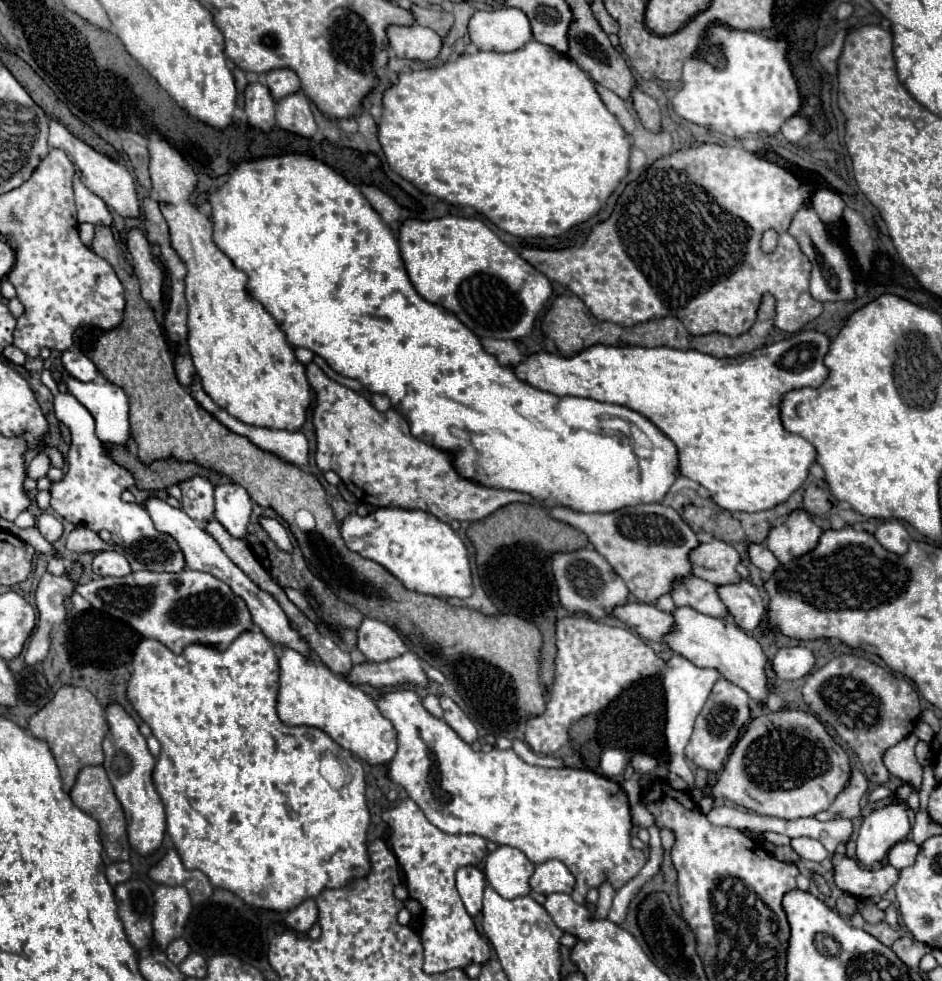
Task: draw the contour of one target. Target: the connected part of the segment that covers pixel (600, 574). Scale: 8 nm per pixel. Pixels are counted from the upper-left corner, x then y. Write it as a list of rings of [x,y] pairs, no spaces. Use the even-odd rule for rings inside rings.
[[[580,548],[574,552],[554,552],[552,572],[554,572],[560,602],[568,612],[586,612],[592,618],[602,618],[614,606],[624,604],[628,598],[628,588],[624,580],[612,570],[612,566],[596,550]]]

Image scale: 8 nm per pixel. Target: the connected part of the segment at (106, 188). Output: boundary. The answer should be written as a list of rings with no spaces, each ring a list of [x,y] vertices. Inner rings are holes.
[[[50,120],[48,146],[50,146],[50,148],[60,148],[60,150],[64,150],[64,152],[70,156],[72,164],[84,174],[84,186],[86,186],[88,190],[92,190],[96,196],[100,196],[100,198],[106,202],[108,208],[112,208],[114,212],[118,212],[118,214],[124,216],[124,218],[126,218],[126,216],[134,218],[134,216],[140,214],[140,202],[138,202],[138,196],[136,196],[136,190],[134,190],[134,180],[132,180],[130,172],[128,172],[122,164],[118,164],[118,162],[110,160],[108,156],[96,152],[92,146],[88,146],[86,142],[82,142],[82,140],[76,138],[76,136],[72,136],[72,134],[66,130],[66,126],[62,126],[62,124],[56,122],[56,120]]]

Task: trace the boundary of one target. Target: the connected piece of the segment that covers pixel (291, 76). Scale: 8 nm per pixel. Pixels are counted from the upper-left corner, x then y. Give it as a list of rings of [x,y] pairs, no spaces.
[[[276,68],[276,70],[270,70],[266,74],[266,84],[272,92],[272,96],[276,100],[280,100],[282,96],[288,96],[288,94],[294,94],[300,90],[300,80],[298,80],[298,74],[290,68]]]

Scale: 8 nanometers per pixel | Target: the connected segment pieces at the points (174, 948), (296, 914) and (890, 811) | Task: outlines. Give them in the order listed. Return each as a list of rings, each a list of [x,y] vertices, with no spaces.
[[[182,938],[174,940],[174,942],[166,948],[166,956],[168,956],[168,960],[174,962],[174,964],[182,964],[182,960],[186,960],[188,954],[190,954],[190,948],[188,948],[188,944],[186,944]]]
[[[306,900],[302,902],[298,908],[290,910],[286,914],[286,924],[294,930],[294,932],[308,932],[318,920],[318,908],[314,904],[314,900]]]
[[[904,782],[890,796],[896,802],[886,804],[864,818],[856,838],[856,858],[860,860],[860,864],[872,866],[884,860],[888,850],[908,836],[910,820],[906,800],[910,792],[912,786]]]

